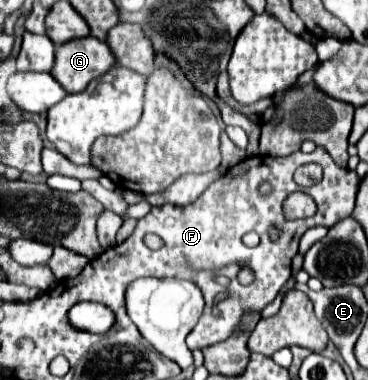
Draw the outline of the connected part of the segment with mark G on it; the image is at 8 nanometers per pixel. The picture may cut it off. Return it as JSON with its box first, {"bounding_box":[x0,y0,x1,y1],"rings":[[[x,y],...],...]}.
{"bounding_box":[52,37,116,93],"rings":[[[84,37],[68,41],[56,49],[52,75],[68,93],[80,93],[90,81],[102,77],[112,67],[116,67],[112,49],[96,37]]]}

